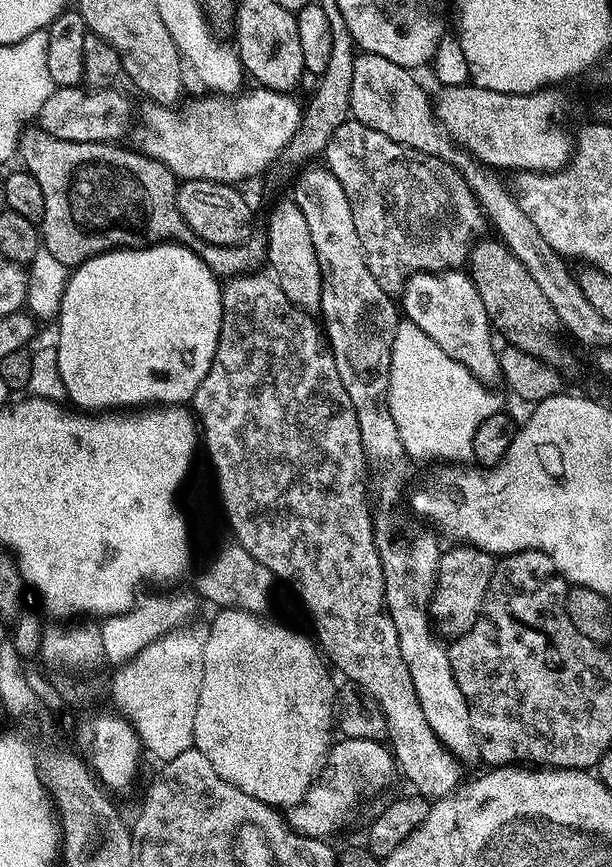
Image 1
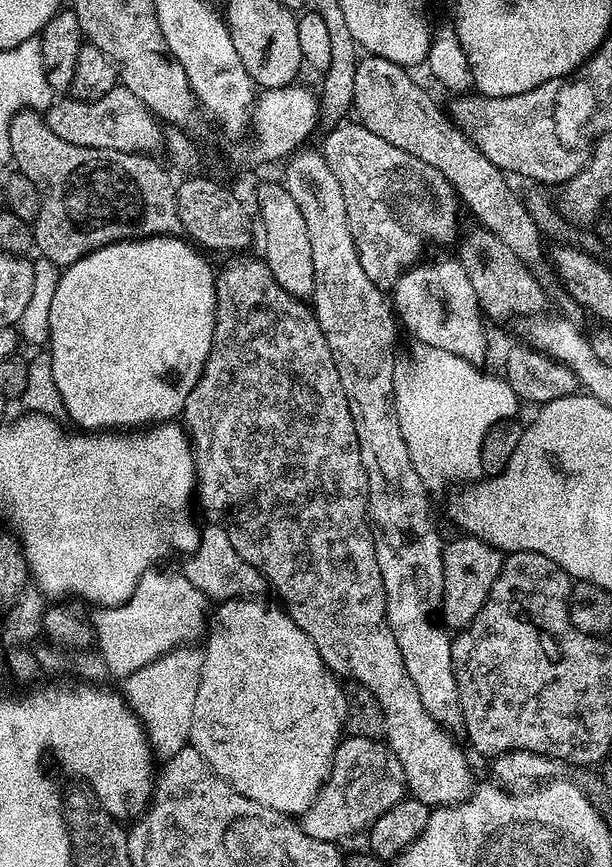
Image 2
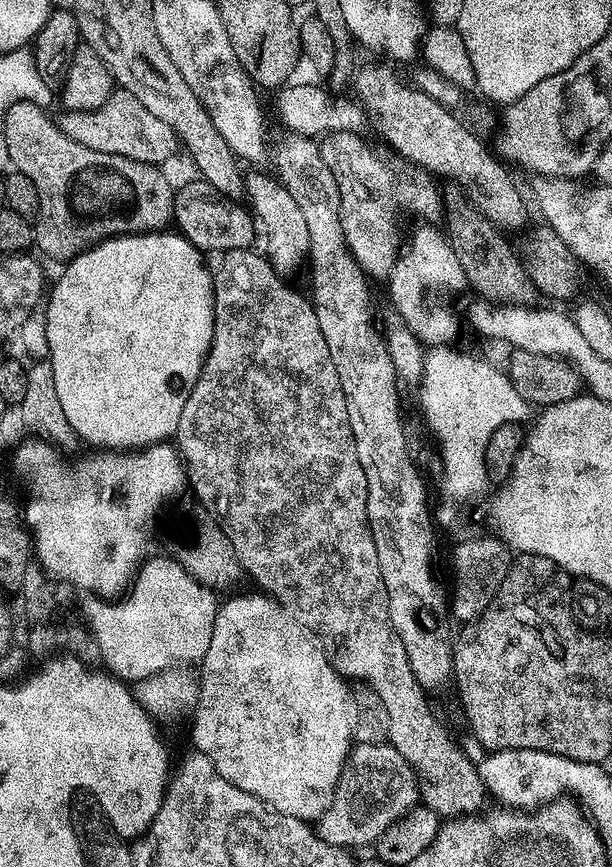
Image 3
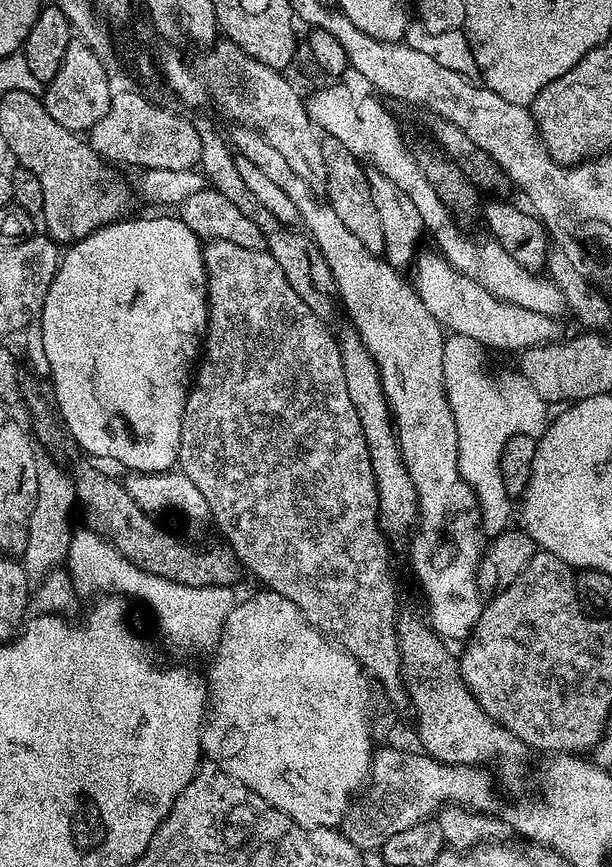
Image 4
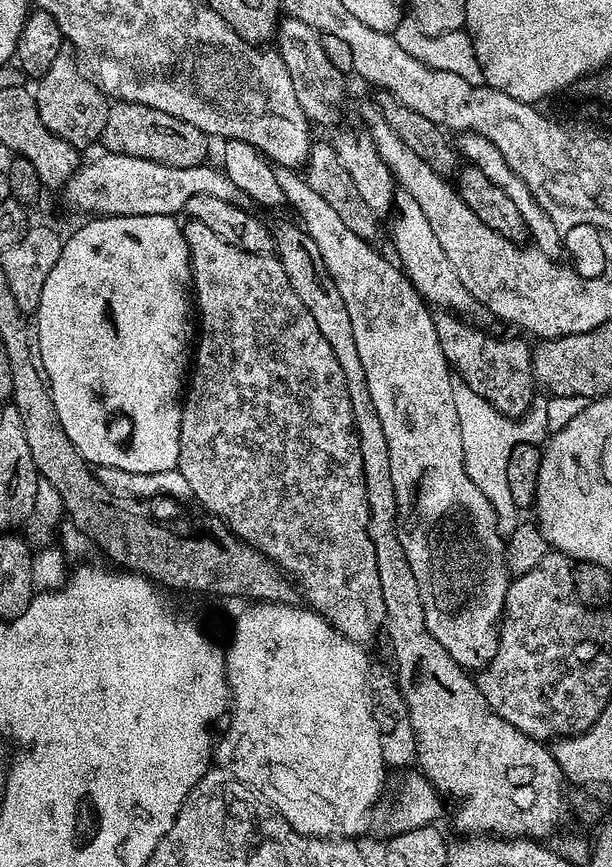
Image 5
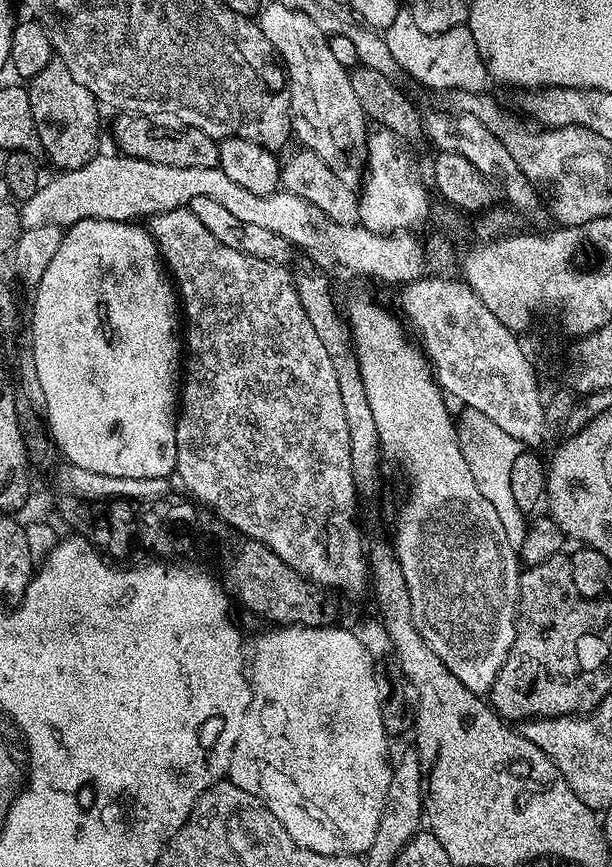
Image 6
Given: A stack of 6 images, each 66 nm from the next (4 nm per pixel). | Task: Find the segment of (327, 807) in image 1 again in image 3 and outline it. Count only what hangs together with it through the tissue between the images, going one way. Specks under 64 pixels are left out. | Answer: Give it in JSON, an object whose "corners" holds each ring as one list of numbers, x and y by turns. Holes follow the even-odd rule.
{"corners":[[356,744,340,776,331,806,319,818,318,831,323,840,339,848,357,850,367,844,369,847,417,804,418,775,392,744]]}

